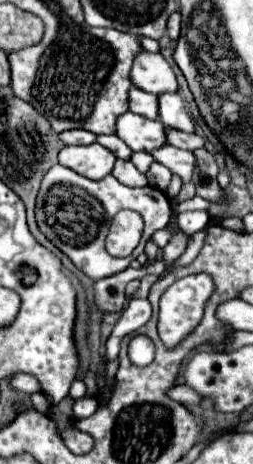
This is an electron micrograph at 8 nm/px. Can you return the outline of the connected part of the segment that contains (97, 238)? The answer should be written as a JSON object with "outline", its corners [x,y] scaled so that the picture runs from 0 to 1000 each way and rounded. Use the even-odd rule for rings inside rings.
{"outline":[[[221,353],[182,371],[166,388],[166,405],[142,431],[142,474],[166,504],[198,522],[213,522],[213,530],[229,530],[340,595],[356,595],[364,603],[395,603],[482,586],[545,547],[569,543],[569,526],[585,522],[585,513],[672,478],[672,431],[640,409],[601,401],[514,405],[474,397],[451,379],[419,379],[403,388],[348,388],[285,371],[277,362]],[[474,453],[530,453],[569,474],[561,517],[506,556],[451,556],[411,534],[435,478]]]}

